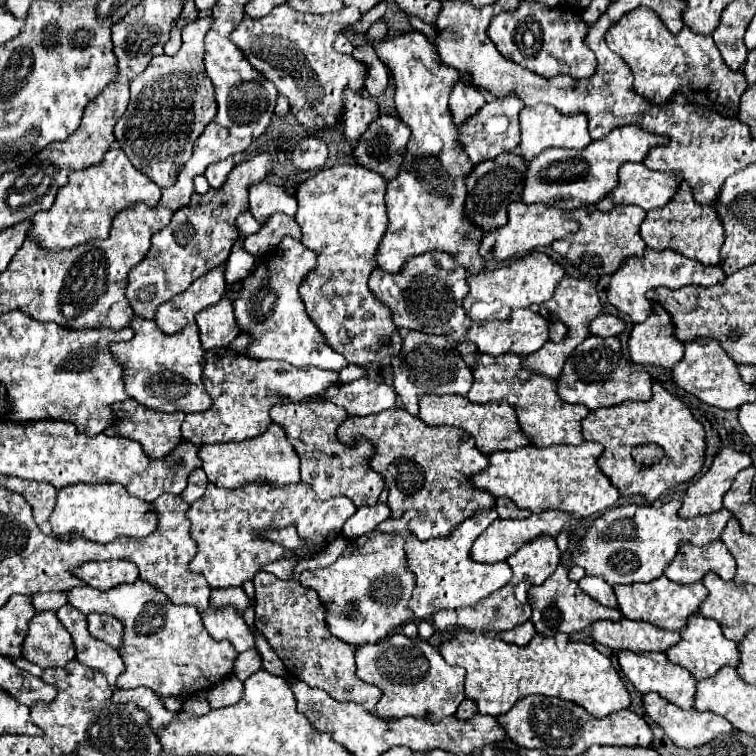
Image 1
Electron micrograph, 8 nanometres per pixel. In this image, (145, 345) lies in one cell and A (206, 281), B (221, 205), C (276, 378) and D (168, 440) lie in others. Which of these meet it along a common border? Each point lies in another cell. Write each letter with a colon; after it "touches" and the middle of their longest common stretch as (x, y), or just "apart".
A: touches (170, 333)
B: touches (143, 317)
C: touches (204, 388)
D: touches (156, 410)

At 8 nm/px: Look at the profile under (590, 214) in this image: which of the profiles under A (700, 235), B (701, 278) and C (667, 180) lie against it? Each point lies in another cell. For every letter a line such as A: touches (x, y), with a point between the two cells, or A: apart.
A: touches (639, 230)
B: touches (629, 257)
C: touches (618, 205)

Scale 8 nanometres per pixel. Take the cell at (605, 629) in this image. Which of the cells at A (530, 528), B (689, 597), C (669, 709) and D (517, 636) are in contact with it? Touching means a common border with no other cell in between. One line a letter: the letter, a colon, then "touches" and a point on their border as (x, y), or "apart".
A: apart
B: touches (653, 624)
C: apart
D: apart

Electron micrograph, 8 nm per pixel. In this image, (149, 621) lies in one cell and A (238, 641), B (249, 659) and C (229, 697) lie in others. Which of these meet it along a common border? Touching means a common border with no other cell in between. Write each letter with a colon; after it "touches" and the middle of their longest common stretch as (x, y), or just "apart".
A: touches (216, 639)
B: touches (233, 662)
C: touches (219, 681)

